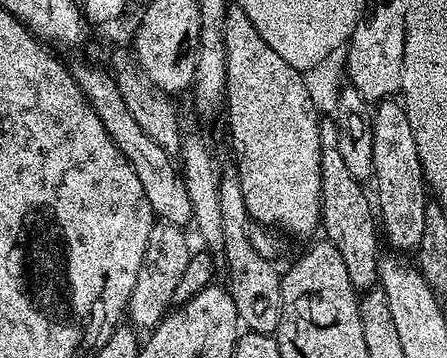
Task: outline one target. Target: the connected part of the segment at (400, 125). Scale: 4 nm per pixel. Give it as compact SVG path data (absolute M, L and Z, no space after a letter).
M384 100L375 107L372 115L374 128L374 172L376 182L374 202L382 225L382 234L396 250L419 247L422 228L426 228L426 208L430 201L428 184L424 180L422 160L414 144L408 113L396 100Z

